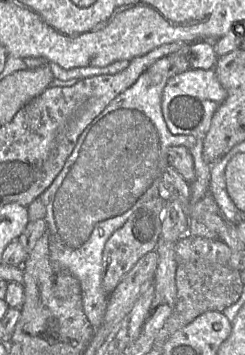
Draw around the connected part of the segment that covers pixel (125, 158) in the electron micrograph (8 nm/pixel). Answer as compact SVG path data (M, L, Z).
M145 71L132 86L116 96L86 127L63 169L40 196L46 207L45 220L53 269L55 272L69 273L79 281L83 310L94 329L102 325L108 305L109 294L102 286L102 256L107 240L138 207L159 195L163 172L169 166L169 148L184 146L188 149L197 141L195 136L174 134L167 127L161 109L165 84L153 84Z

